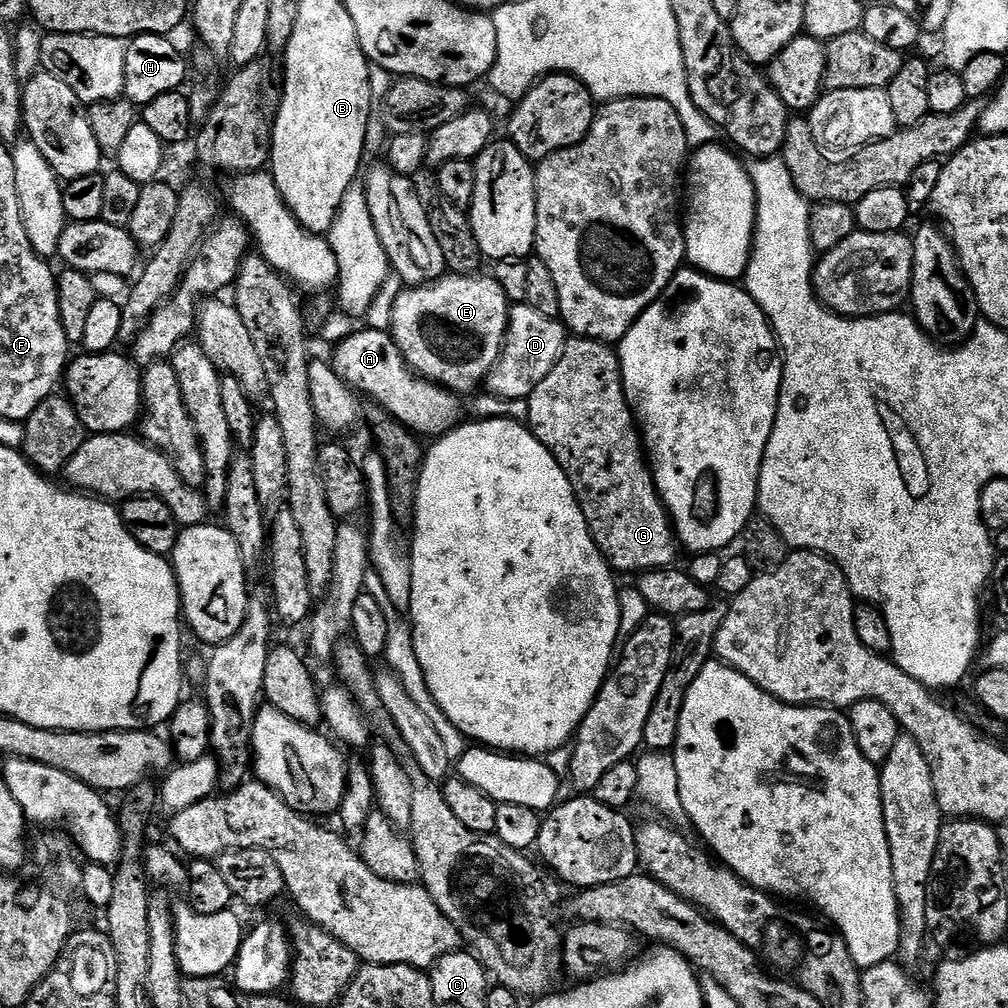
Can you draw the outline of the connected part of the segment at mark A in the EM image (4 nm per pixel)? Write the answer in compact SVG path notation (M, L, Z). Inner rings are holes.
M364 326L339 341L335 348L336 357L331 357L330 363L345 384L361 393L364 391L380 408L386 410L392 420L403 424L417 437L445 436L452 429L459 428L465 419L465 405L461 397L414 372L398 350L391 331Z

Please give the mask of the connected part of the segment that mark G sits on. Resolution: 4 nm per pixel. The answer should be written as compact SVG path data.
M569 339L554 370L550 370L550 374L546 374L542 382L538 382L535 390L528 395L527 401L527 427L562 466L576 491L576 500L584 511L594 542L613 569L617 573L639 574L650 568L675 565L678 541L672 527L672 518L660 499L656 482L642 451L638 425L624 393L624 379L620 373L617 349L602 340Z

